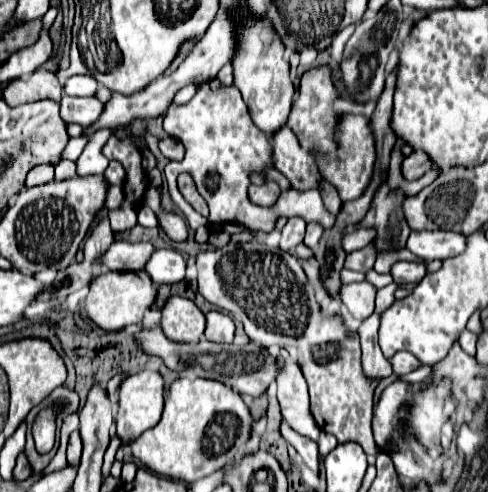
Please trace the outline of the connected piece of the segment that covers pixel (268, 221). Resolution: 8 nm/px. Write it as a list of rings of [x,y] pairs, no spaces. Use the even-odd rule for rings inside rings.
[[[218,79],[202,83],[192,101],[188,101],[186,105],[172,105],[172,109],[168,109],[168,113],[164,115],[164,131],[170,137],[182,141],[186,149],[184,159],[178,163],[168,163],[164,173],[172,201],[182,209],[182,215],[186,217],[186,223],[192,231],[210,223],[238,221],[250,229],[270,233],[278,217],[302,217],[306,223],[320,223],[324,229],[330,229],[336,223],[336,215],[328,213],[318,189],[299,192],[292,188],[284,191],[274,207],[258,207],[250,203],[246,193],[250,185],[248,175],[252,171],[264,173],[266,167],[272,167],[272,147],[268,135],[256,129],[248,113],[248,107],[244,105],[242,95],[234,85],[224,87]],[[184,171],[188,171],[194,177],[200,195],[206,199],[210,207],[208,217],[202,217],[178,191],[176,177]]]

